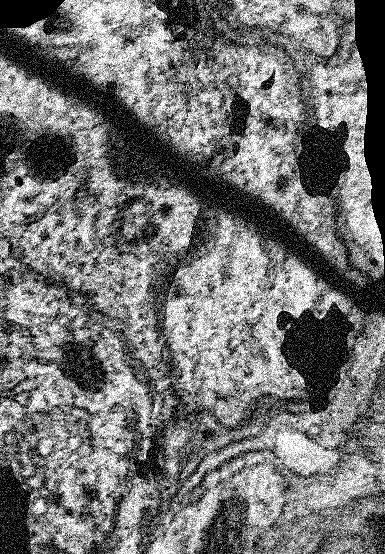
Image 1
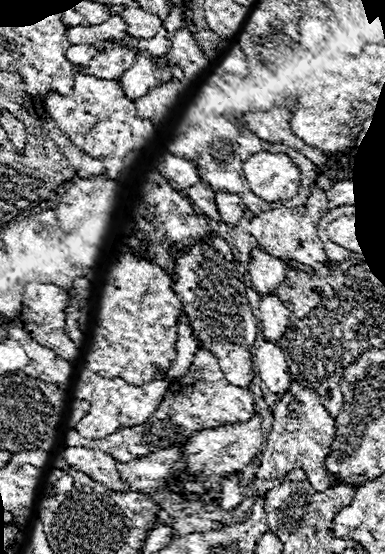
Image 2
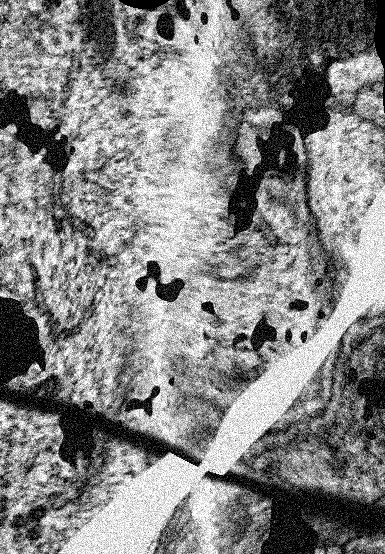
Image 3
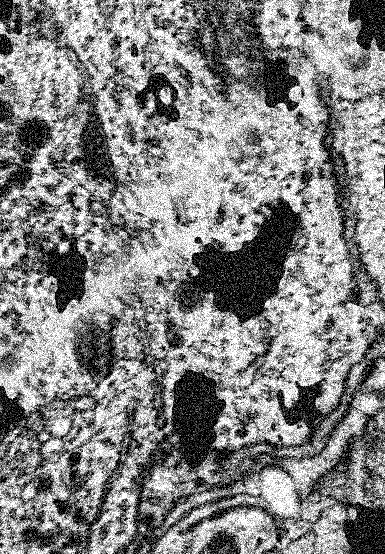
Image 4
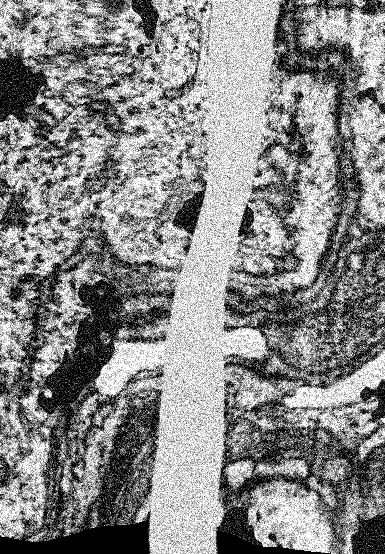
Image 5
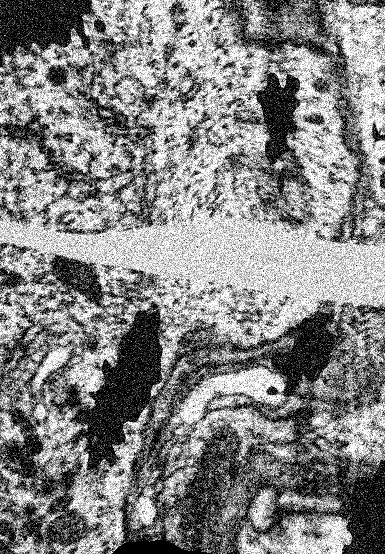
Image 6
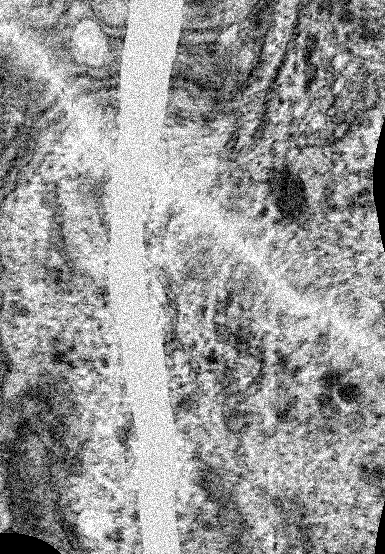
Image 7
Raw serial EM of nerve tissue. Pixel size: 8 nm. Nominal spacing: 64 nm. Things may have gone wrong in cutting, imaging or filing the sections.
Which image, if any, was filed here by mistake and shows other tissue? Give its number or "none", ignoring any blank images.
2

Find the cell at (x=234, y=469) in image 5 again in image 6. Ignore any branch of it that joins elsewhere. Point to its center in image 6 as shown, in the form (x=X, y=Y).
(x=263, y=511)

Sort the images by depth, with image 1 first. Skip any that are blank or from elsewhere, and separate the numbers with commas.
1, 4, 7, 6, 5, 3

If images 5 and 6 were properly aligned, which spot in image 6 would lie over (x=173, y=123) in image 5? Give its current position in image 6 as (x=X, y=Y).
(x=192, y=119)

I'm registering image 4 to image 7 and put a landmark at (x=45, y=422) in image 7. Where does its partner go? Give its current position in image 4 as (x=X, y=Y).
(x=235, y=92)

